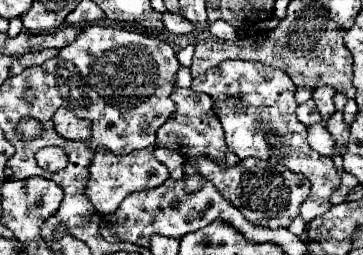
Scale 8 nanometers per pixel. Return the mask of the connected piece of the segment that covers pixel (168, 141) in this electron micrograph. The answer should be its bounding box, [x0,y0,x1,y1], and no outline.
[156,88,238,166]

